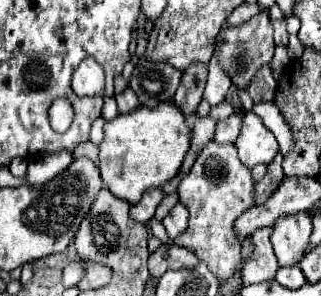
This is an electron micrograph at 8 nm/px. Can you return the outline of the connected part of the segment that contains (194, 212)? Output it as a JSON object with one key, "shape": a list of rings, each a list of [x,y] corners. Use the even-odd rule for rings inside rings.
{"shape":[[[211,141],[197,157],[191,173],[181,181],[177,193],[189,209],[189,227],[175,243],[193,249],[219,279],[229,279],[241,261],[243,249],[243,239],[235,235],[235,219],[255,205],[251,169],[239,161],[233,143],[215,145],[215,141]]]}

